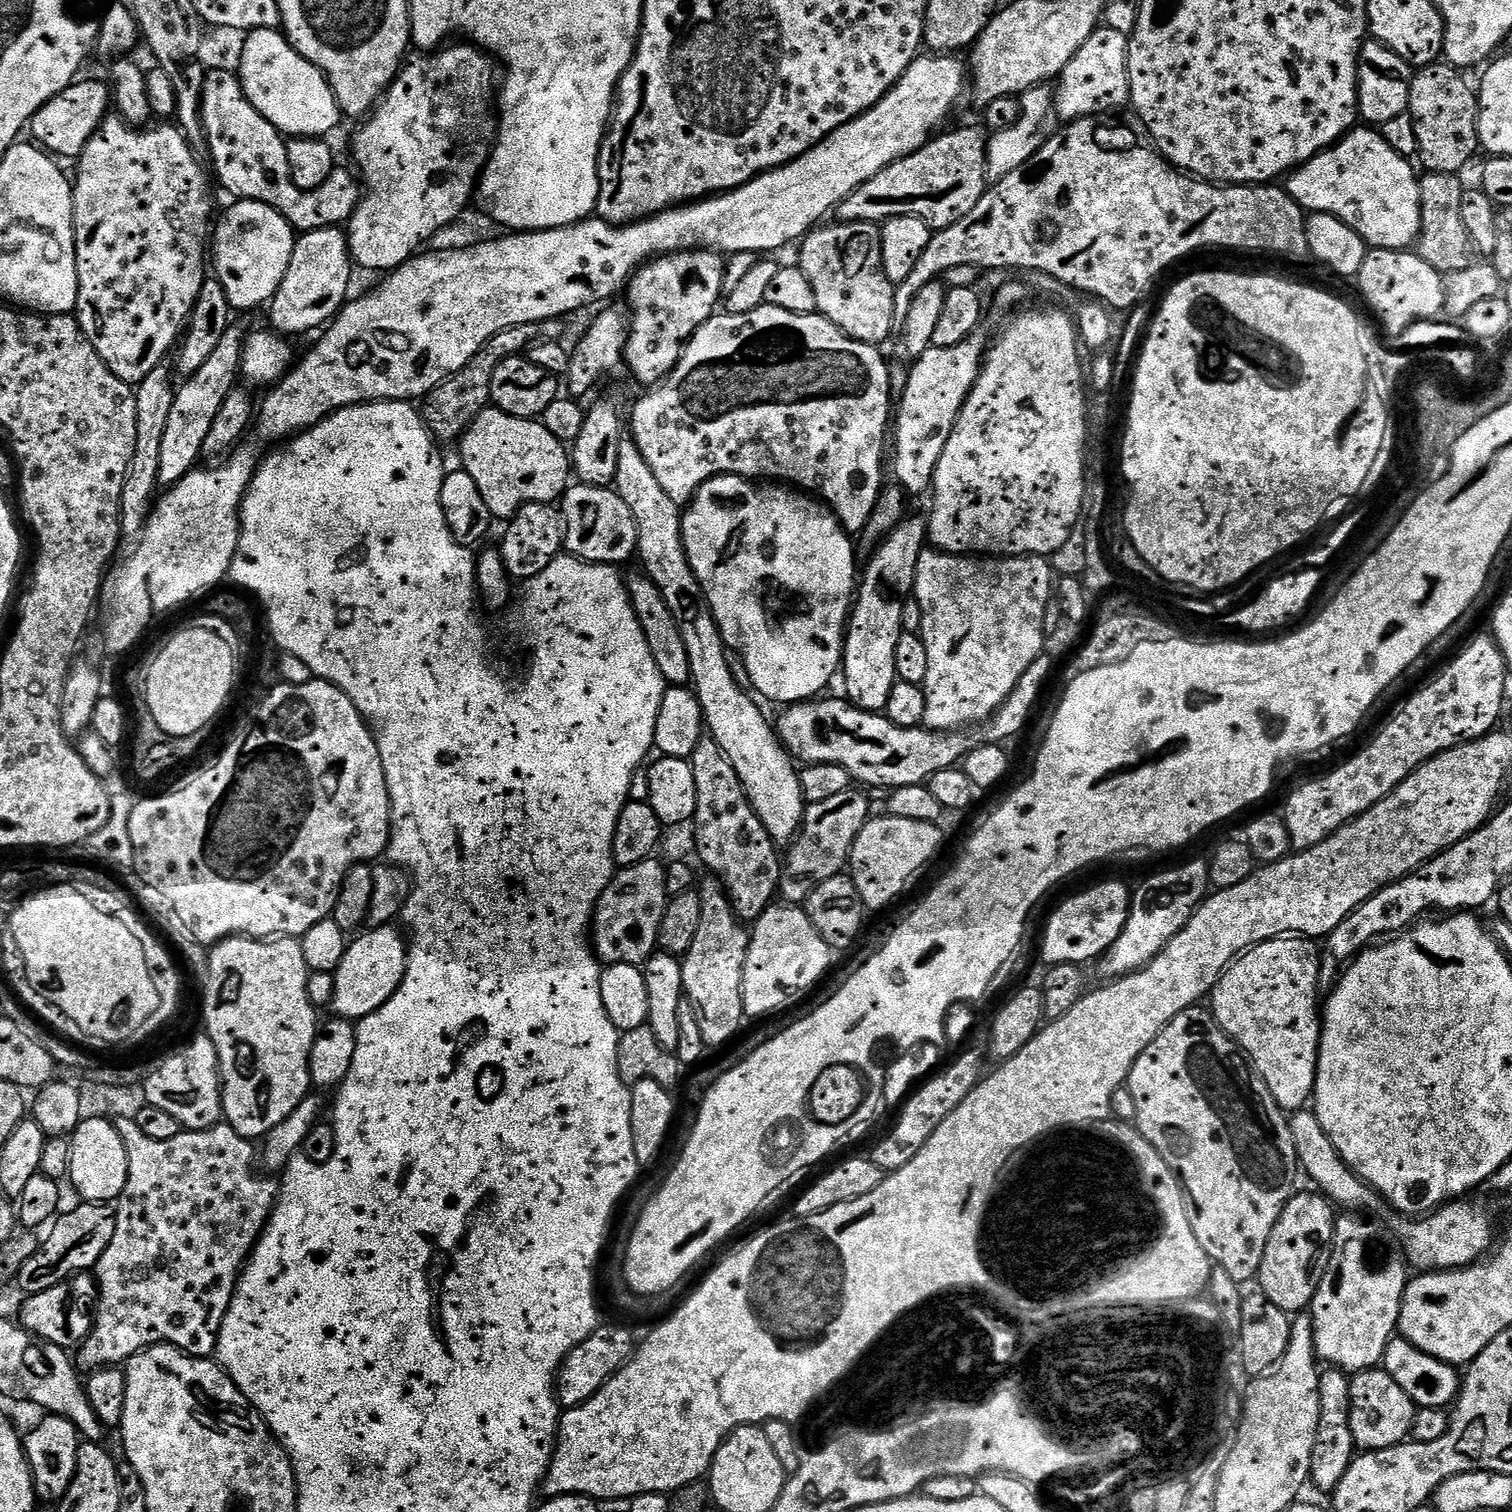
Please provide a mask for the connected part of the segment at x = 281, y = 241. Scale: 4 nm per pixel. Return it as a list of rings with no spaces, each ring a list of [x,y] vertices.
[[[236,200],[233,205],[221,220],[219,217],[214,228],[215,279],[222,282],[226,298],[233,309],[267,305],[276,295],[278,286],[282,286],[282,278],[286,278],[286,270],[294,254],[297,233],[292,225],[286,222],[286,218],[278,214],[278,210],[262,202]]]

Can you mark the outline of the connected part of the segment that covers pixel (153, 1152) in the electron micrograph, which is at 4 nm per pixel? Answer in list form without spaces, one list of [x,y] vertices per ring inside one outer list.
[[[118,1117],[114,1123],[126,1146],[128,1181],[120,1199],[114,1204],[116,1213],[114,1238],[110,1238],[110,1246],[106,1246],[102,1258],[96,1263],[94,1269],[96,1286],[100,1289],[100,1299],[96,1305],[96,1319],[92,1322],[92,1334],[85,1338],[78,1349],[79,1367],[85,1373],[91,1374],[100,1368],[124,1366],[127,1365],[129,1358],[143,1352],[145,1348],[152,1348],[155,1344],[172,1344],[190,1356],[211,1357],[216,1351],[216,1343],[220,1337],[220,1327],[226,1318],[226,1310],[230,1310],[230,1302],[236,1293],[236,1283],[240,1280],[240,1274],[252,1254],[252,1249],[264,1233],[264,1227],[268,1225],[268,1220],[272,1216],[276,1199],[280,1196],[280,1180],[261,1171],[258,1167],[257,1145],[247,1140],[242,1134],[238,1134],[238,1130],[231,1128],[227,1122],[221,1122],[212,1128],[197,1132],[182,1130],[178,1138],[169,1138],[166,1142],[157,1142],[156,1139],[142,1134],[142,1129],[138,1127],[136,1120]]]

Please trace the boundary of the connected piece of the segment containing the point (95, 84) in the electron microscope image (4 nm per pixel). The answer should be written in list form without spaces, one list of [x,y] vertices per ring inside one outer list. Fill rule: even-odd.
[[[77,79],[62,94],[50,98],[34,113],[30,121],[31,139],[53,157],[79,158],[86,142],[98,130],[104,117],[110,112],[110,88],[100,80]]]

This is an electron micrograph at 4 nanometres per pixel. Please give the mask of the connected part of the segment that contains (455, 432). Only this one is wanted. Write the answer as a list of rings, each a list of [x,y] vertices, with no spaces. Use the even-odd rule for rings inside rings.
[[[523,324],[522,326],[510,326],[494,338],[490,338],[482,351],[474,354],[462,370],[458,370],[449,380],[444,380],[433,392],[423,397],[422,415],[424,423],[428,425],[432,439],[441,445],[459,441],[460,437],[474,422],[474,418],[486,407],[489,407],[492,395],[490,394],[490,378],[494,378],[494,370],[506,358],[527,353],[533,344],[541,339],[542,330],[540,324]]]

